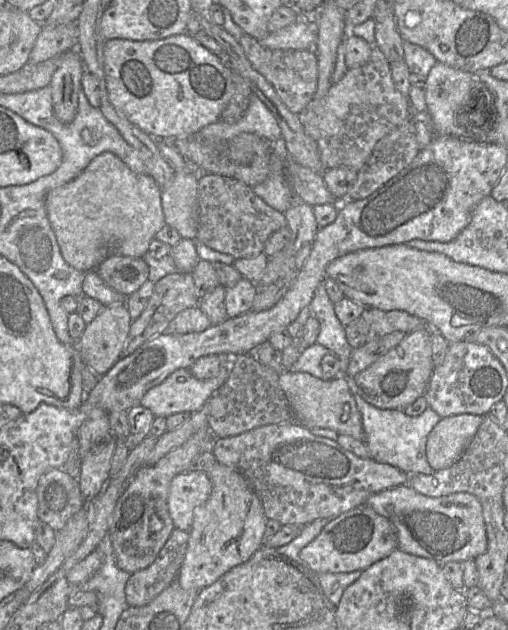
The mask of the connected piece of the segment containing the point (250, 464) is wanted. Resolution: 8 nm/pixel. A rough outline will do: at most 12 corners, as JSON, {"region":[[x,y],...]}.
{"region":[[297,422],[218,438],[283,526],[333,520],[408,474]]}

